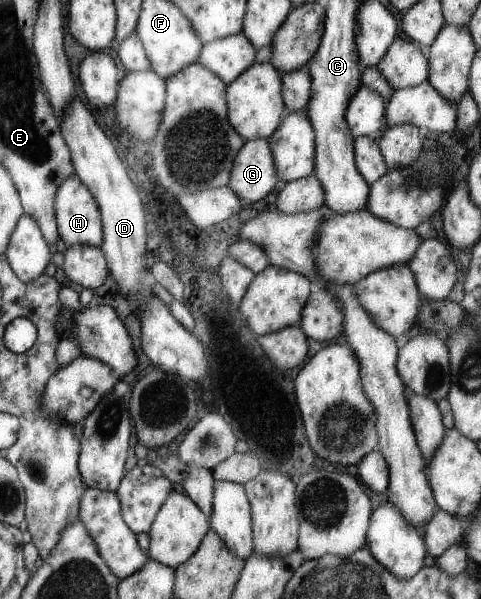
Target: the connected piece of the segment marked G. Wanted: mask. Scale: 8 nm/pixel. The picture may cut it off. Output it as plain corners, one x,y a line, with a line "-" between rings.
265,138
247,140
234,155
226,186
243,201
258,201
279,185

